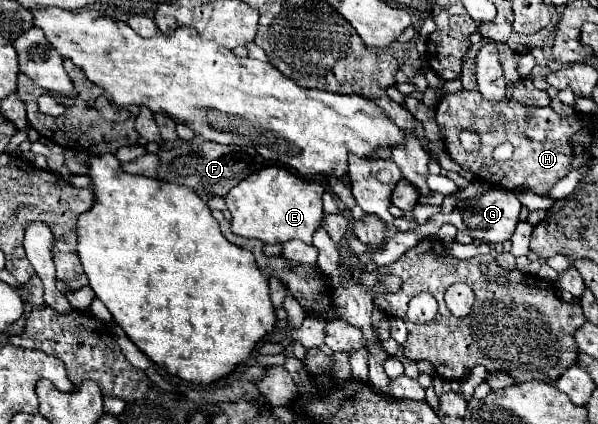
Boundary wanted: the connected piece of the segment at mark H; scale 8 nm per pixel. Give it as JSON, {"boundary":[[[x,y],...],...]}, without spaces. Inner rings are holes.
{"boundary":[[[459,91],[445,95],[437,105],[435,113],[437,113],[437,123],[445,137],[447,151],[455,163],[459,163],[465,171],[473,171],[475,179],[479,181],[485,181],[501,189],[511,189],[511,191],[531,189],[539,195],[545,195],[551,189],[551,185],[555,185],[561,177],[569,173],[569,163],[571,163],[569,137],[581,129],[581,119],[579,115],[561,117],[551,107],[521,107],[519,103],[511,107],[505,105],[503,111],[501,107],[503,107],[501,101],[487,101],[479,91]],[[463,129],[475,131],[481,137],[483,147],[479,151],[469,153],[461,147],[459,133]],[[503,141],[509,141],[515,149],[513,157],[507,161],[507,171],[491,155],[495,145]]]}

